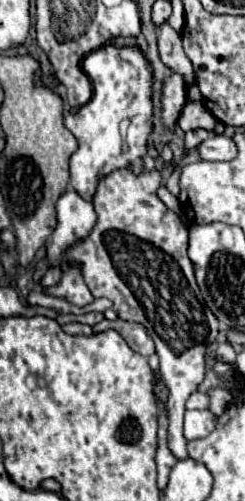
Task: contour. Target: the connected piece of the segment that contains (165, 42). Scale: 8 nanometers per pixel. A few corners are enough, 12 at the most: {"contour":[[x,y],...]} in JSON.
{"contour":[[159,26],[157,46],[163,64],[189,86],[195,76],[181,36]]}

